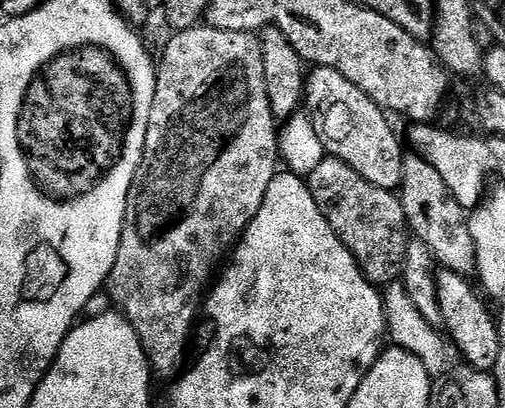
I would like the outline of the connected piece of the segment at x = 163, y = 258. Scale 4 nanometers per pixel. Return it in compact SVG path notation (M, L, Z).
M197 25L185 31L178 31L171 37L173 39L164 47L164 56L158 59L156 93L154 105L150 109L150 125L146 129L144 160L130 185L122 225L122 237L118 245L118 257L114 261L114 269L109 273L106 284L106 294L128 318L130 325L138 333L138 341L142 341L142 349L146 353L153 376L157 380L168 379L167 381L175 380L181 374L182 368L185 366L184 350L188 347L188 338L192 335L196 315L198 319L201 314L202 300L205 298L218 268L225 262L229 252L240 242L241 235L250 225L250 221L254 221L258 209L262 209L266 189L270 189L270 181L274 181L274 177L278 173L278 164L281 162L278 121L272 115L270 97L266 93L266 77L262 73L262 49L259 38L251 31L227 31L226 29L214 29L207 25Z

